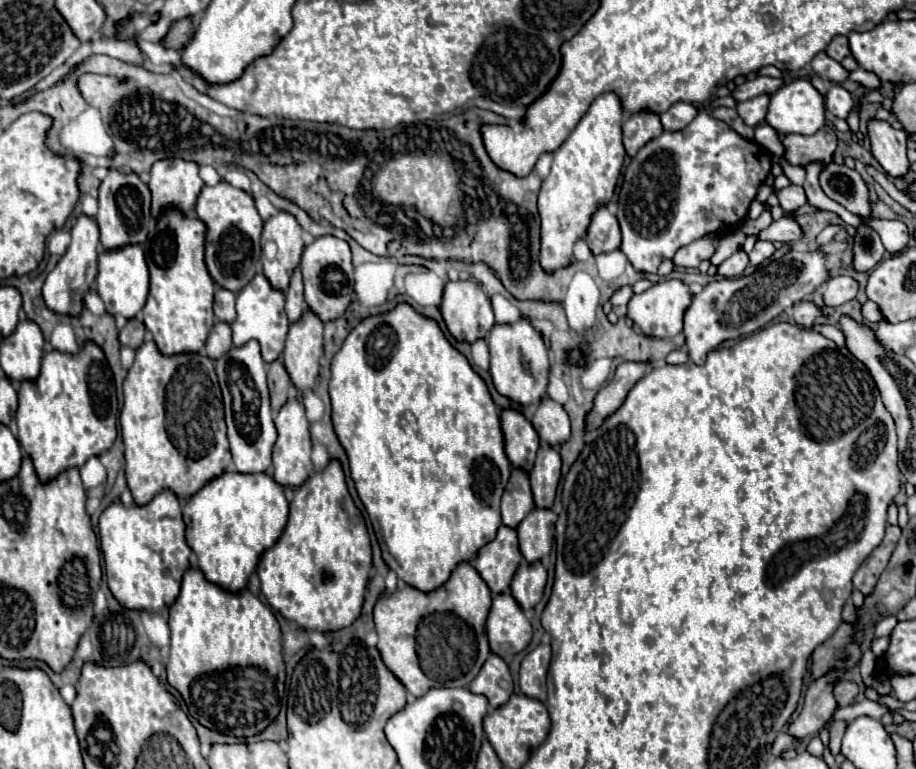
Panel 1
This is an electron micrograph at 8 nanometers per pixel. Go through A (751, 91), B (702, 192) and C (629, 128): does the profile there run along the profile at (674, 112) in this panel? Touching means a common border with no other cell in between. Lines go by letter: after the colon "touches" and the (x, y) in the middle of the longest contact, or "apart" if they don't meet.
A: apart
B: touches (685, 127)
C: touches (661, 123)

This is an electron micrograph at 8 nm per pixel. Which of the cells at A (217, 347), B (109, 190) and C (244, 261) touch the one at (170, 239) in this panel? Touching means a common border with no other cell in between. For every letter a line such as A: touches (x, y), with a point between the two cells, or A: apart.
A: touches (208, 334)
B: touches (148, 233)
C: touches (204, 249)

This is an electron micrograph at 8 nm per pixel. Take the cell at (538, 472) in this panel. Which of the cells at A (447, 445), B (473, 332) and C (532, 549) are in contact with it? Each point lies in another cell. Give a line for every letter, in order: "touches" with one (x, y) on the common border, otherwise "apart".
A: apart
B: apart
C: touches (543, 507)

